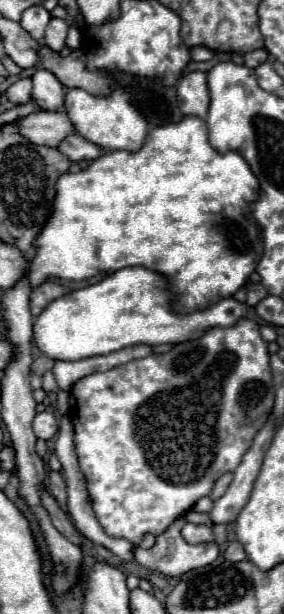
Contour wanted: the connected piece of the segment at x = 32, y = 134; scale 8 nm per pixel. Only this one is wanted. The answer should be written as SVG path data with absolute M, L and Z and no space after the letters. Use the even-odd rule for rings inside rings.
M64 111L30 113L28 117L16 119L16 129L28 141L46 147L56 147L66 135L74 133L74 127Z

